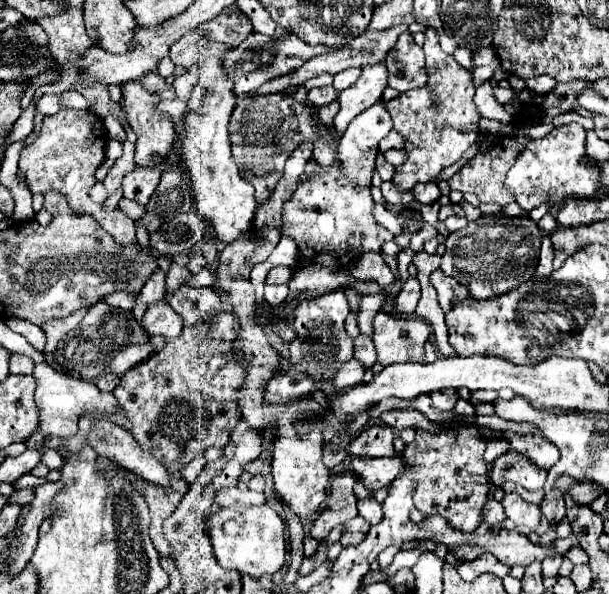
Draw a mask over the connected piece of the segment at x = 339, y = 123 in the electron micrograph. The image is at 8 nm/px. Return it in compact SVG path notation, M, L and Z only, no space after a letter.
M379 61L375 65L365 65L361 77L353 87L339 93L341 109L333 119L333 125L337 131L345 131L345 127L355 119L359 113L363 113L367 107L377 103L383 97L383 89L387 87L387 65L385 61Z

